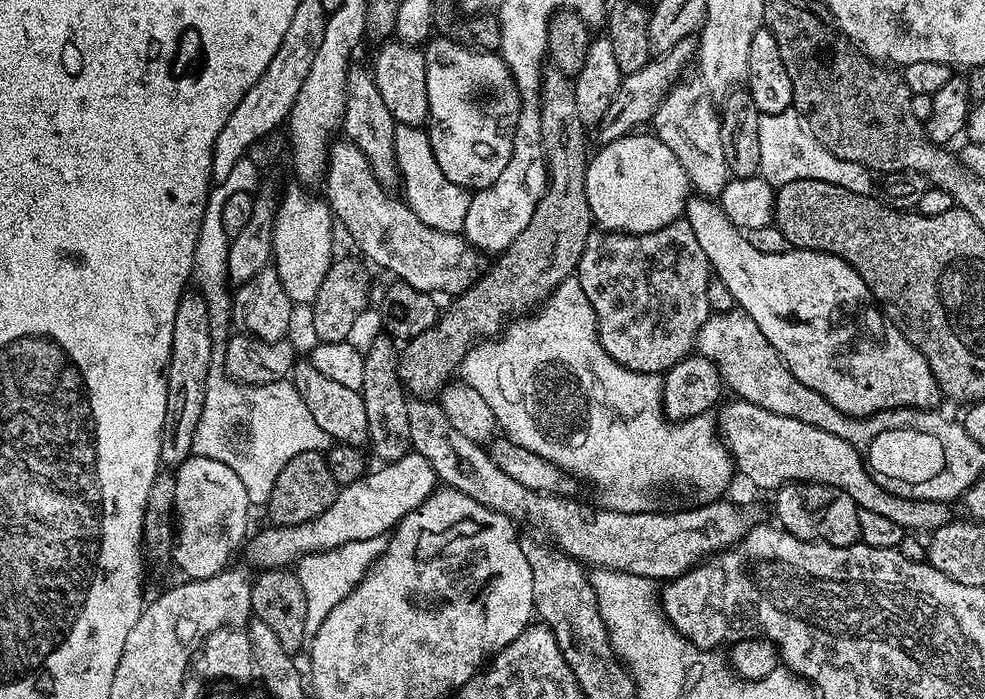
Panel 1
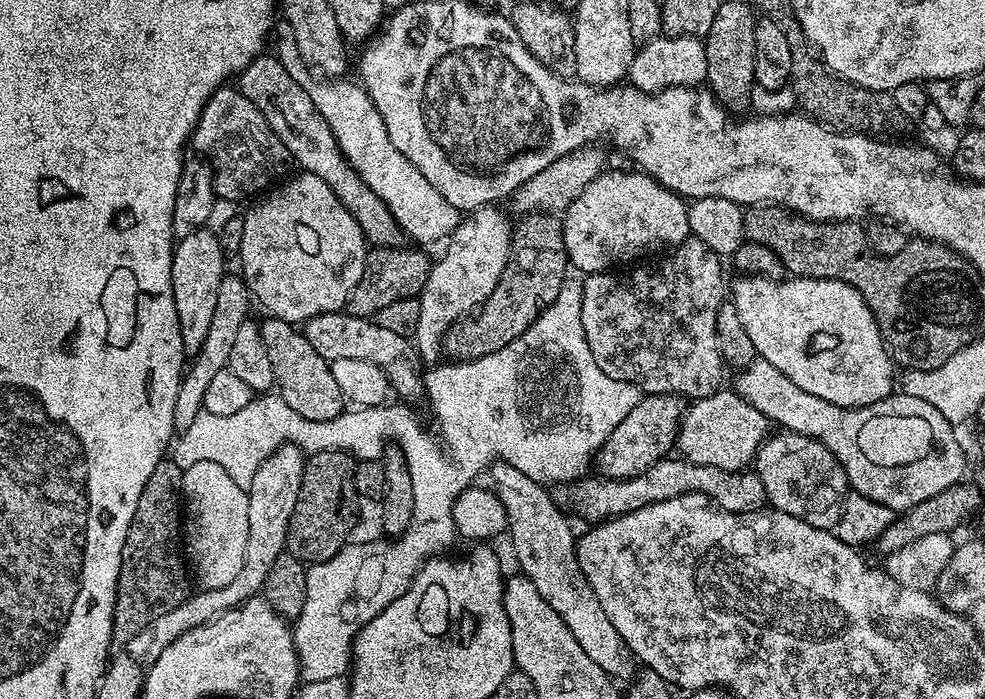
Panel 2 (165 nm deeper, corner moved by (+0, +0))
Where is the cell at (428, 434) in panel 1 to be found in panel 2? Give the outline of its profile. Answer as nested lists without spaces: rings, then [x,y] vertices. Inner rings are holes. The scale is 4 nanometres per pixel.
[[[346,310],[327,312],[321,316],[315,316],[305,320],[302,331],[306,342],[322,354],[322,358],[329,362],[338,358],[358,358],[362,362],[374,362],[386,374],[389,389],[406,399],[412,400],[416,395],[424,392],[424,377],[421,369],[416,369],[418,356],[414,351],[411,339],[402,334],[394,334],[393,331],[375,324],[372,318],[351,316]]]

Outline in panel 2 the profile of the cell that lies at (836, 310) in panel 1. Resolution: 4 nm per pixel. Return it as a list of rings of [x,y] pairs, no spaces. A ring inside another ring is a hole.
[[[740,274],[735,278],[730,284],[730,300],[742,318],[743,329],[750,334],[757,357],[778,366],[794,386],[843,408],[870,406],[893,395],[894,361],[870,306],[854,286],[809,276],[771,280]]]

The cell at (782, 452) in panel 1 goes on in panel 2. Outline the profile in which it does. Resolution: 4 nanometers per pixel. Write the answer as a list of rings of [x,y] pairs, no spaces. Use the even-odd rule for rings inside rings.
[[[721,390],[705,400],[693,400],[687,405],[680,420],[675,447],[679,455],[692,464],[709,464],[722,470],[739,472],[756,459],[756,451],[770,432],[770,422],[754,410],[735,390]]]

